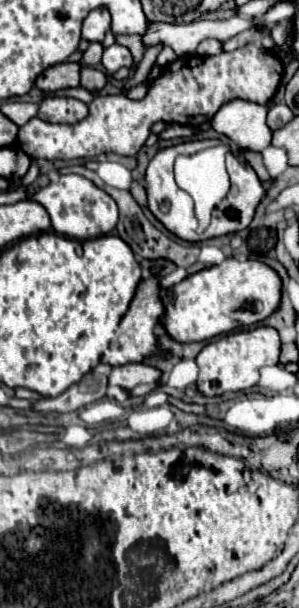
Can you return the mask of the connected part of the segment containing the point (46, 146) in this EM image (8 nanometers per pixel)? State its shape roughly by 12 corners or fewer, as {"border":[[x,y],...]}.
{"border":[[257,44],[165,66],[143,100],[97,96],[77,124],[19,128],[31,158],[137,156],[155,122],[267,104],[283,62]]}

